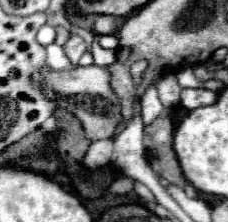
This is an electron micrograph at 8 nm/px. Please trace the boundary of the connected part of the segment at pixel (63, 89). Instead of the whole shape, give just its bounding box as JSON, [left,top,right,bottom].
[45,65,121,141]

